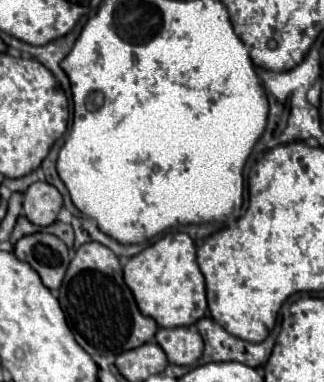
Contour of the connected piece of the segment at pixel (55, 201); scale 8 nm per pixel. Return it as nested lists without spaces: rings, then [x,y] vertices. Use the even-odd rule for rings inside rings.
[[[34,182],[24,192],[24,214],[38,226],[48,226],[56,220],[62,208],[60,192],[48,182]]]

